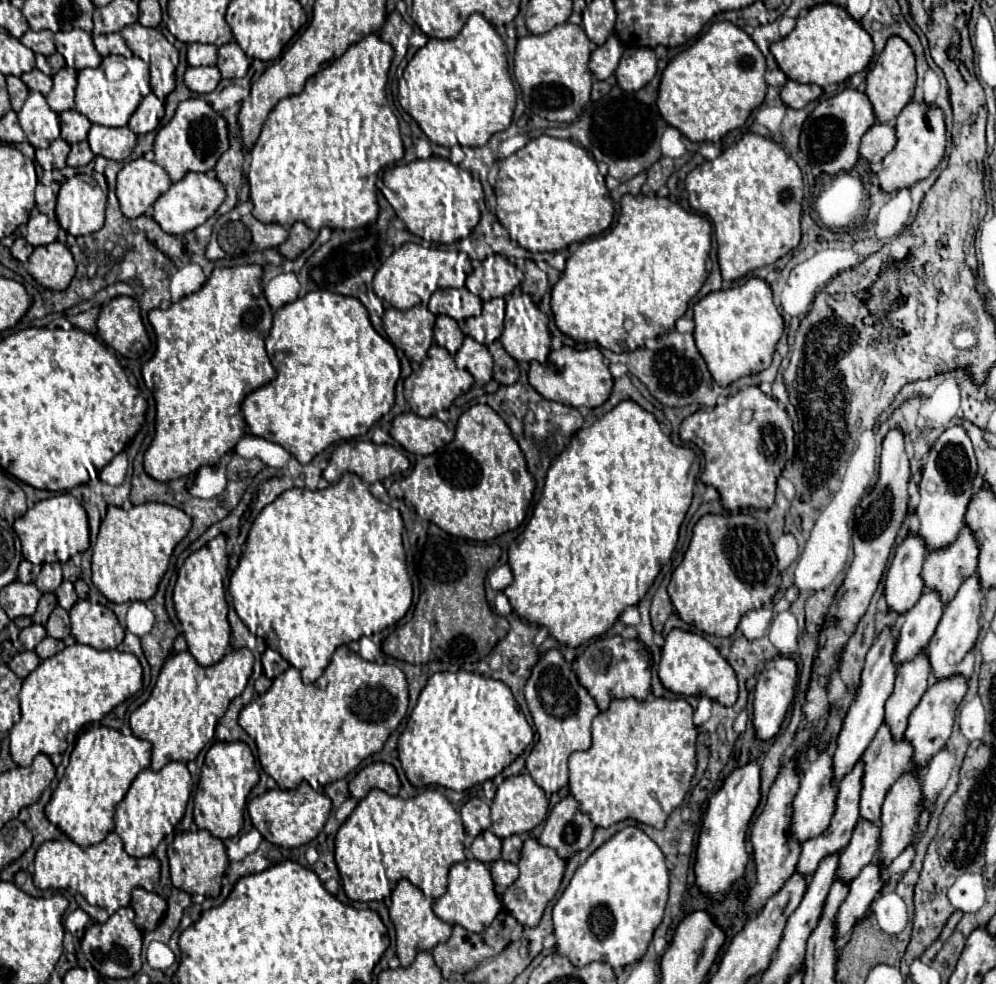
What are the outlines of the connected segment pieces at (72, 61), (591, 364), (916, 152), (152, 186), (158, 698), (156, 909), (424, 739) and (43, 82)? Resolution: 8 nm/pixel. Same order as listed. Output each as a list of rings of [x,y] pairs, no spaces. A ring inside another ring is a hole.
[[[83,29],[59,31],[55,35],[55,47],[65,57],[67,67],[73,67],[75,71],[101,65],[101,55],[93,47],[91,35]]]
[[[561,347],[559,351],[551,351],[543,365],[537,361],[531,363],[529,383],[539,395],[543,395],[549,401],[565,403],[571,407],[589,407],[589,409],[603,405],[613,389],[609,363],[605,361],[603,353],[597,347],[589,347],[581,351],[571,347]]]
[[[909,103],[895,123],[897,145],[895,149],[883,159],[883,169],[879,171],[879,187],[885,193],[909,189],[921,179],[927,179],[929,173],[939,165],[945,153],[945,121],[939,107],[929,107],[925,103]]]
[[[135,159],[123,165],[117,175],[117,199],[125,217],[141,217],[171,187],[163,167],[147,159]]]
[[[233,649],[217,665],[201,667],[191,653],[169,655],[151,697],[137,707],[129,721],[133,735],[153,745],[151,769],[159,771],[169,761],[193,761],[201,749],[211,743],[215,725],[225,715],[229,703],[243,693],[253,669],[253,655],[249,649]]]
[[[135,889],[131,907],[135,911],[135,925],[141,931],[153,931],[167,911],[167,901],[157,893],[149,893],[145,889]]]
[[[457,671],[457,673],[435,673],[429,677],[425,689],[419,695],[417,707],[413,709],[405,731],[399,737],[399,761],[413,787],[441,785],[453,791],[465,791],[473,785],[479,785],[487,779],[499,775],[509,767],[523,749],[533,741],[533,729],[529,727],[525,715],[519,711],[517,701],[513,699],[509,687],[501,681]]]
[[[33,69],[25,75],[21,75],[21,81],[31,89],[31,91],[39,91],[41,95],[49,95],[51,91],[51,77],[41,73],[39,69]]]

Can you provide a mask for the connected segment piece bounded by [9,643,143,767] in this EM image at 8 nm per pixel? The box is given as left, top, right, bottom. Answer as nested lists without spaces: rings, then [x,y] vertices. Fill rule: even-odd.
[[[75,643],[41,661],[39,667],[23,679],[23,689],[19,693],[21,719],[9,732],[13,761],[27,767],[39,753],[63,753],[85,725],[101,721],[111,709],[135,695],[141,685],[143,669],[137,657],[117,649],[97,651],[93,647]]]

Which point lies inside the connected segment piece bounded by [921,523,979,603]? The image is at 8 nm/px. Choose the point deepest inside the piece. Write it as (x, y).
(945, 570)

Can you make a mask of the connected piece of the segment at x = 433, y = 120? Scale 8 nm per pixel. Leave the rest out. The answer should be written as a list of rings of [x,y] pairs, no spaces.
[[[473,13],[455,39],[429,39],[407,63],[398,83],[398,101],[402,108],[417,121],[429,141],[447,148],[457,144],[483,147],[493,133],[511,125],[516,100],[517,91],[507,71],[505,43],[481,13]]]

